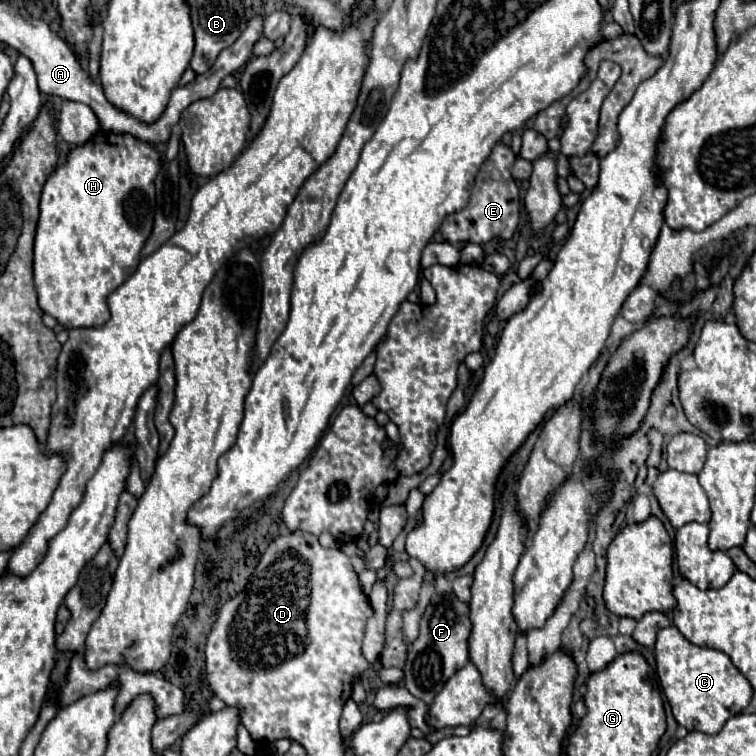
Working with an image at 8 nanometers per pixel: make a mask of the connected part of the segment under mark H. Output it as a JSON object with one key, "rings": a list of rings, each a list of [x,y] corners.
{"rings":[[[97,133],[91,141],[85,145],[73,149],[67,157],[67,161],[55,169],[55,173],[47,179],[43,193],[41,193],[41,215],[39,215],[39,225],[37,225],[37,237],[35,237],[35,289],[39,295],[39,307],[43,313],[51,315],[57,319],[59,325],[65,329],[81,329],[81,327],[101,327],[109,321],[109,307],[107,299],[109,295],[137,269],[141,261],[141,249],[145,241],[151,235],[153,229],[153,211],[155,211],[155,177],[159,171],[159,153],[143,141],[137,141],[131,135],[115,135],[115,133]]]}

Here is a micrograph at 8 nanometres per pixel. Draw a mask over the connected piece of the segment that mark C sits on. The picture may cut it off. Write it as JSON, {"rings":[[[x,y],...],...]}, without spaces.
{"rings":[[[675,625],[665,627],[657,633],[655,659],[657,659],[657,675],[663,693],[671,705],[671,711],[677,723],[687,727],[689,731],[693,729],[703,733],[721,731],[725,721],[741,713],[753,697],[751,683],[723,651],[697,647],[689,643]]]}

